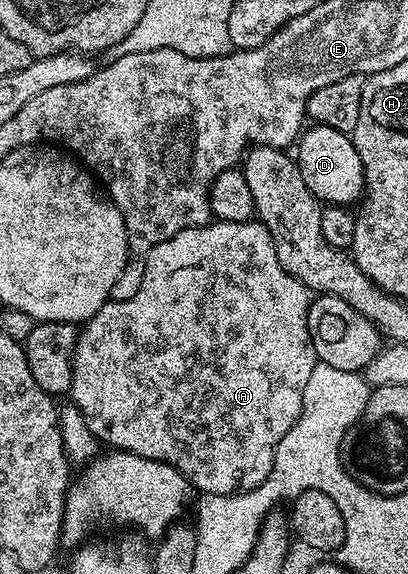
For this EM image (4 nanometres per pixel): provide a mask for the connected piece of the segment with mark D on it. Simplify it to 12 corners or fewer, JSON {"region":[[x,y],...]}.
{"region":[[313,124],[296,166],[325,206],[363,198],[362,159],[349,134]]}

